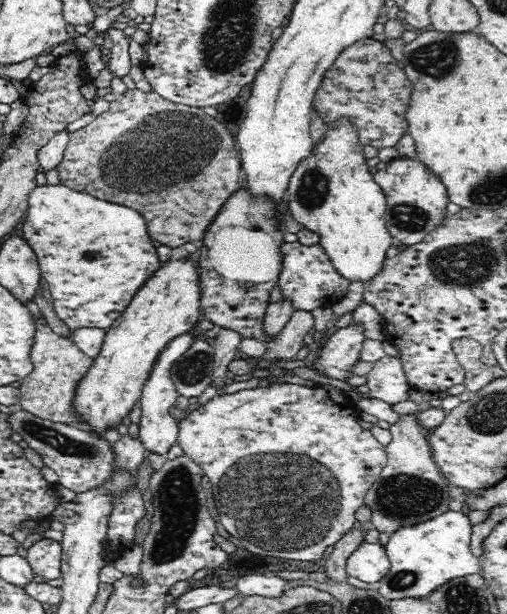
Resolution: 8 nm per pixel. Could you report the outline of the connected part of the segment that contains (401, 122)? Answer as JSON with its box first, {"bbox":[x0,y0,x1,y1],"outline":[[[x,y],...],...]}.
{"bbox":[313,38,411,150],"outline":[[[364,38],[342,50],[338,59],[325,72],[313,99],[313,110],[318,112],[326,125],[341,118],[349,118],[362,145],[372,145],[380,150],[384,147],[396,147],[401,136],[408,133],[406,113],[411,94],[411,80],[406,76],[404,69],[397,65],[397,60],[391,56],[389,48],[373,38]]]}

